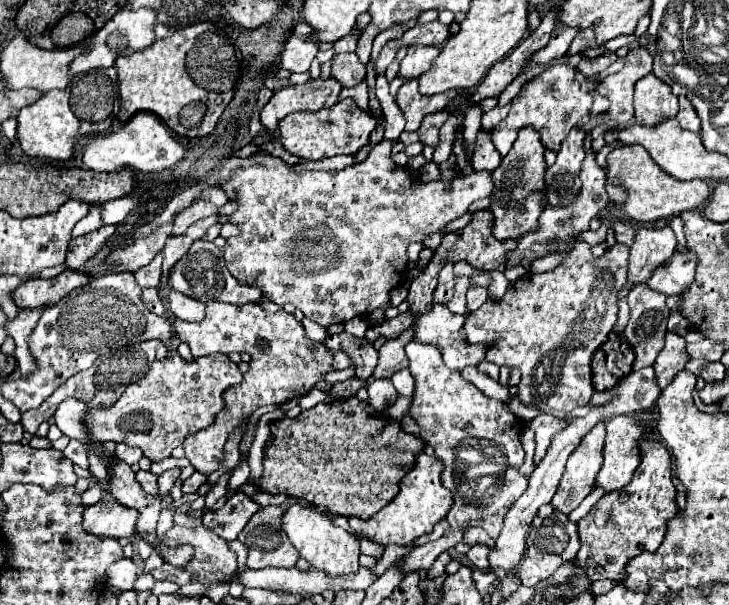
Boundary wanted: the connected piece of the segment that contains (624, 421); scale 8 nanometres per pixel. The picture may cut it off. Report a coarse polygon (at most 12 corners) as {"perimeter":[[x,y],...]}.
{"perimeter":[[633,416],[607,422],[597,486],[621,490],[641,462],[647,426]]}

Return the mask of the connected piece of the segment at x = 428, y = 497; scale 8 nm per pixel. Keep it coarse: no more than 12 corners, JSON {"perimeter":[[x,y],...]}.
{"perimeter":[[419,452],[399,494],[349,526],[407,546],[447,516],[443,462]]}

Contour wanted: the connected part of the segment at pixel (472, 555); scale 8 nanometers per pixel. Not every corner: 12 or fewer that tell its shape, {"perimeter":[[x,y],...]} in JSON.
{"perimeter":[[483,544],[471,546],[469,558],[479,570],[489,566],[489,550]]}

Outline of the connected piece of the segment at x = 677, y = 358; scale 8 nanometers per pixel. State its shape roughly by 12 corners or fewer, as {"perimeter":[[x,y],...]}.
{"perimeter":[[667,332],[655,362],[657,384],[669,386],[689,354],[685,338]]}

